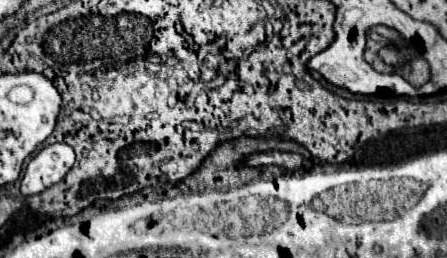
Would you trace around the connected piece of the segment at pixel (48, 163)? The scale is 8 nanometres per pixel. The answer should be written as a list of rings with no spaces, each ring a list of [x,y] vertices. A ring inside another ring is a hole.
[[[46,145],[38,155],[32,157],[26,167],[26,173],[22,177],[22,195],[34,195],[58,183],[72,169],[75,160],[76,155],[70,145]]]

